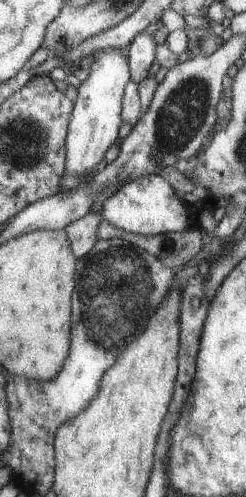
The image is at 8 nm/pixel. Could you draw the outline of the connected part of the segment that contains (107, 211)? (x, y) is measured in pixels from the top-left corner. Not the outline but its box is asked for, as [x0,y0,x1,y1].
[101,174,197,236]

